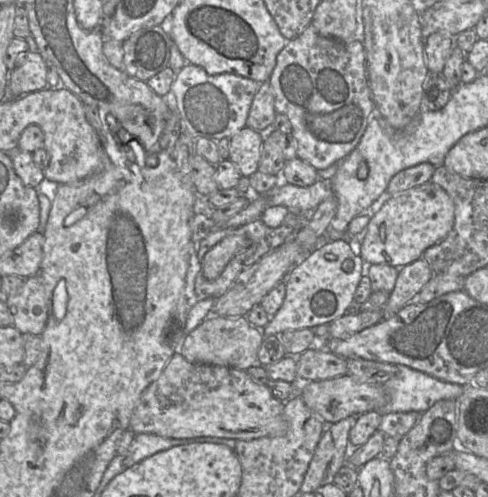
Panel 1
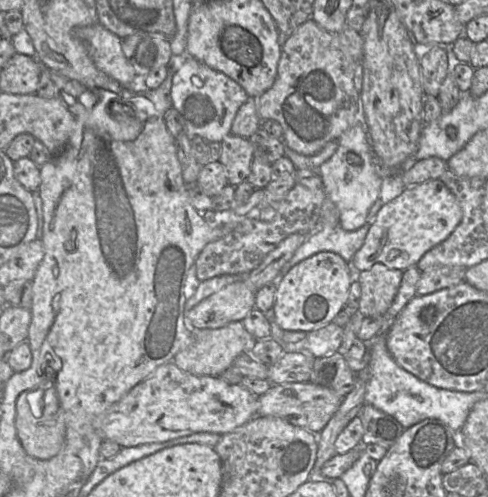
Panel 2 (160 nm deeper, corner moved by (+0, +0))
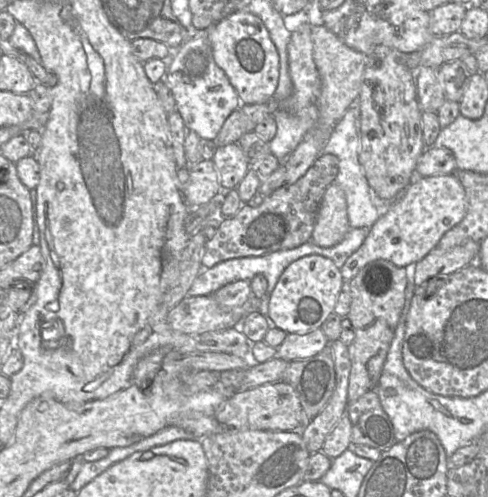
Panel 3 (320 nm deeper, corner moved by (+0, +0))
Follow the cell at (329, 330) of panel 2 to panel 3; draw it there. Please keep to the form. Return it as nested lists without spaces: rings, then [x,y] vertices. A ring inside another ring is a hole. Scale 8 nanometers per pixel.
[[[320,328],[304,335],[288,333],[277,348],[276,357],[288,362],[305,360],[318,354],[328,344],[329,340]]]

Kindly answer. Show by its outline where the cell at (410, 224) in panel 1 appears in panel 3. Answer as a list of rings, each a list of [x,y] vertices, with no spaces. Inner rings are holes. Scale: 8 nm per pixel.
[[[452,174],[432,175],[420,177],[415,175],[415,183],[410,184],[405,196],[381,213],[378,220],[368,229],[363,244],[345,261],[340,271],[345,282],[353,279],[357,273],[368,263],[383,259],[397,267],[406,267],[411,263],[422,260],[436,247],[441,237],[462,221],[466,214],[466,195],[457,176]]]

